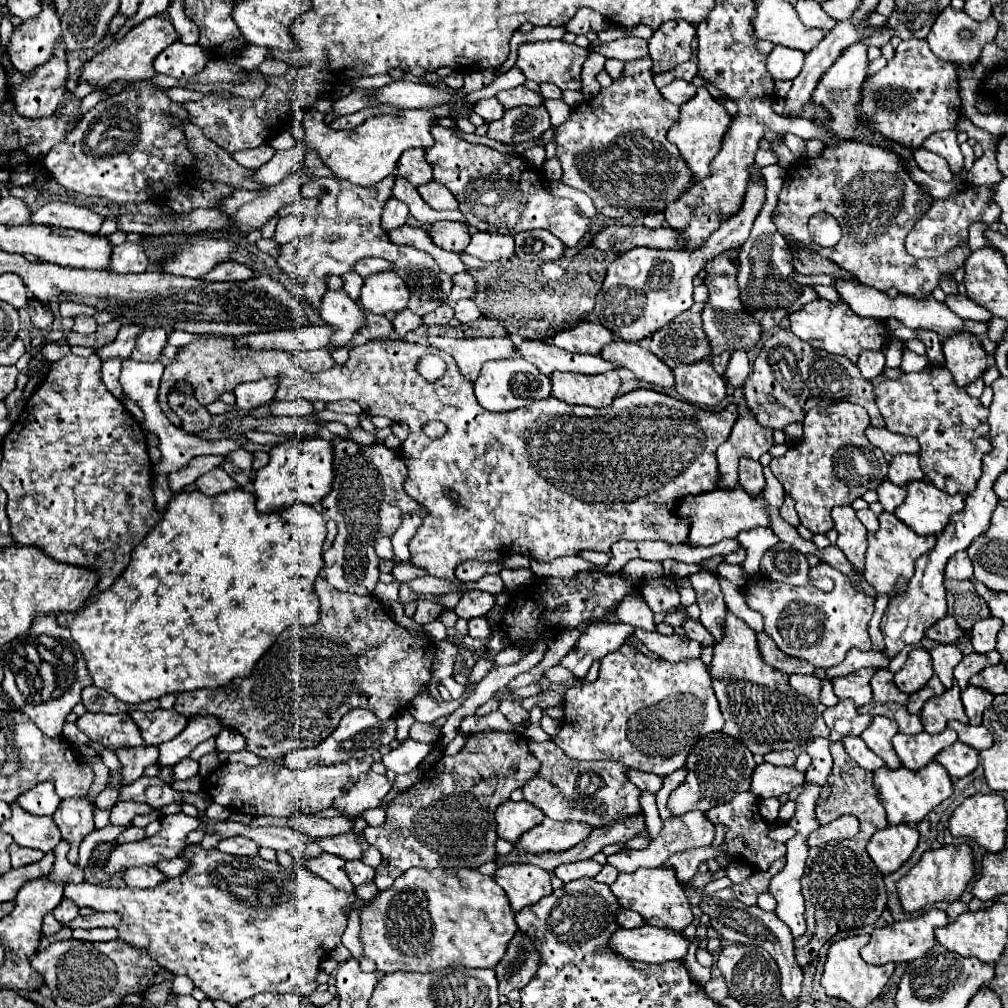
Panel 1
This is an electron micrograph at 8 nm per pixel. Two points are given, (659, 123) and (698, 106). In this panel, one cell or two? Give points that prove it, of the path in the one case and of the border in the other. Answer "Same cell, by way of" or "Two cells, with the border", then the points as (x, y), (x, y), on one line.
Two cells, with the border (680, 106), (678, 119), (669, 129), (667, 139), (678, 147), (682, 158), (686, 161), (686, 166), (689, 166), (693, 172), (695, 183)

